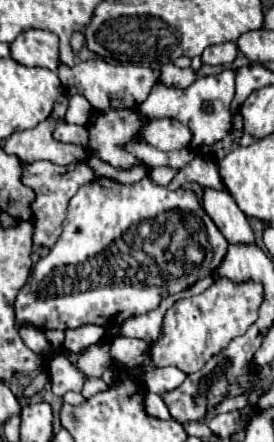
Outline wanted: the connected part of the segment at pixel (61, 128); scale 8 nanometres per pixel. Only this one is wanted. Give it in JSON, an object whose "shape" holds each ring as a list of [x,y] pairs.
{"shape":[[[59,119],[55,123],[53,139],[61,141],[61,143],[75,143],[75,145],[81,145],[81,147],[87,147],[89,145],[87,127],[83,127],[83,125],[71,125],[65,119]]]}

